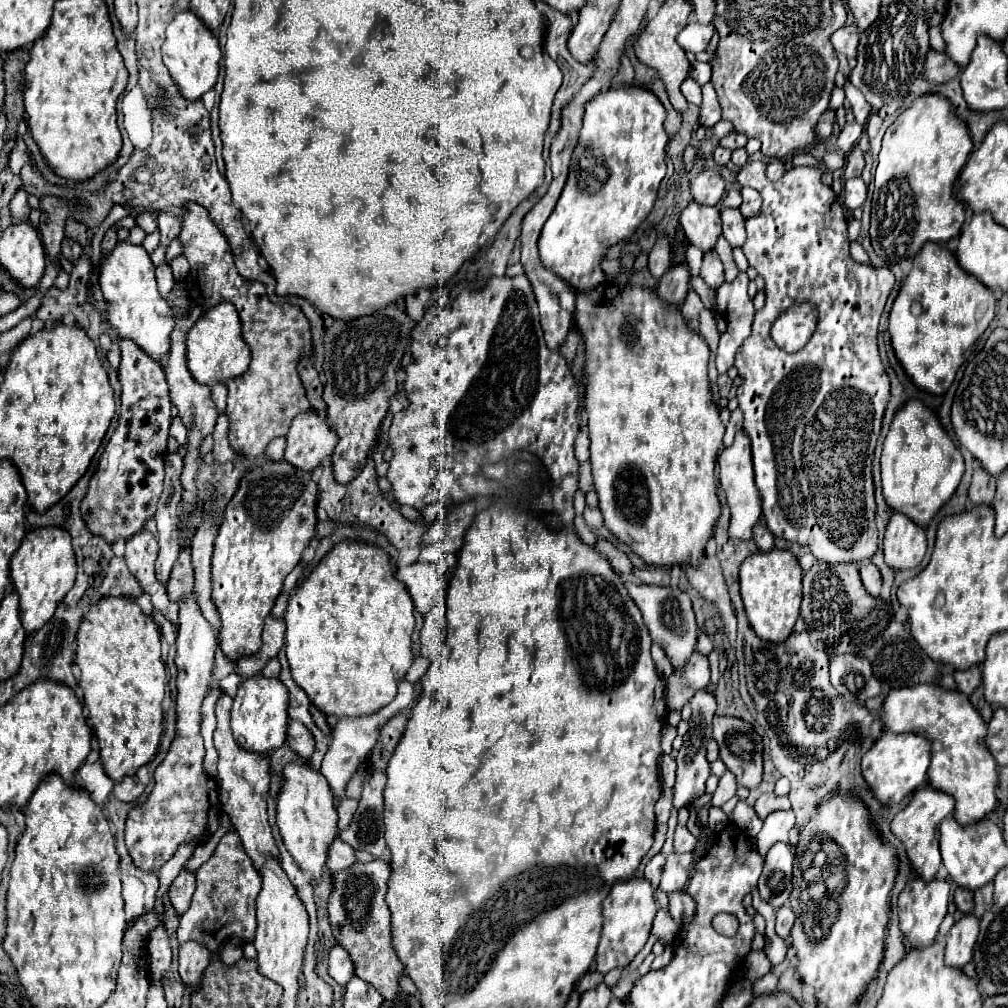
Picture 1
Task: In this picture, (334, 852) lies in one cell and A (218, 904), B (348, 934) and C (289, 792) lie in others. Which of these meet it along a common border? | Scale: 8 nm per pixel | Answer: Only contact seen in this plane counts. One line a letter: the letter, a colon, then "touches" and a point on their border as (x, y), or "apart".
A: apart
B: touches (346, 868)
C: touches (328, 850)

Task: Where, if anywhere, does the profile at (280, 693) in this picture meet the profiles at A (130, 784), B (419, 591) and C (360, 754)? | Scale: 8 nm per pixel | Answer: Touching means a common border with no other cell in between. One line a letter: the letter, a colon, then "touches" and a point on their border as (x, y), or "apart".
A: apart
B: apart
C: apart

